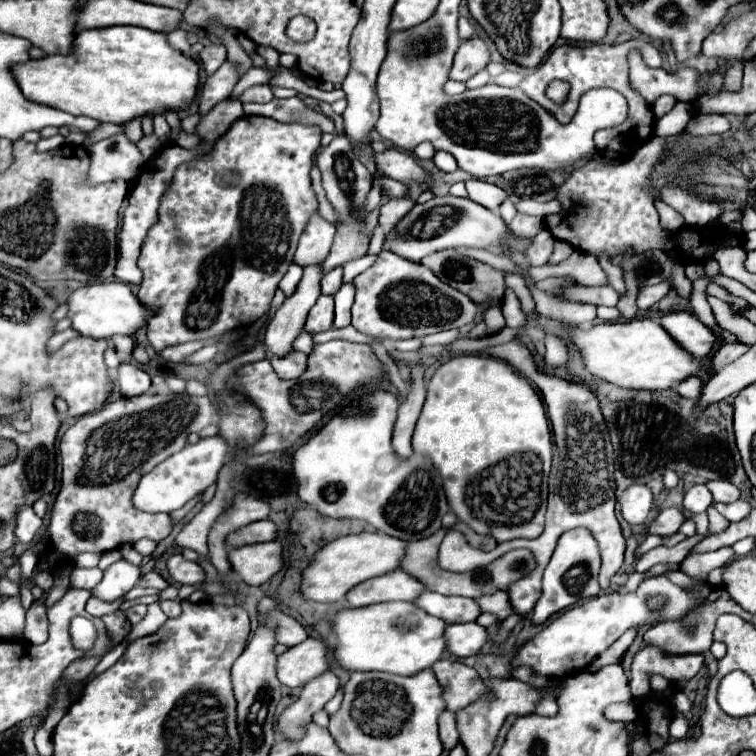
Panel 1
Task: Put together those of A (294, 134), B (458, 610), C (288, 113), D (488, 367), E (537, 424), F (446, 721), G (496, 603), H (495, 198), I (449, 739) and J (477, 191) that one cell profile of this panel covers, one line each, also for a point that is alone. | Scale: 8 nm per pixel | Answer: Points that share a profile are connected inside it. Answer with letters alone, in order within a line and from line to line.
A
B
C
D E
F I
G
H J

